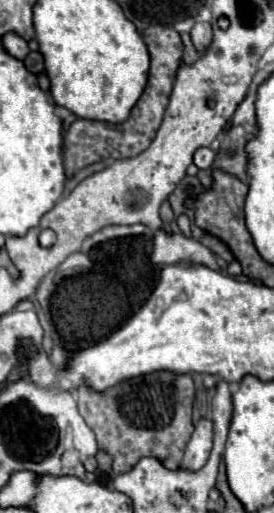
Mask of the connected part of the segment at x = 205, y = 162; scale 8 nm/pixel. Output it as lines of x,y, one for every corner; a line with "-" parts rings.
199,147
199,149
193,153
193,163
195,163
199,169
209,169
211,163
213,163
213,151
207,149
207,147

